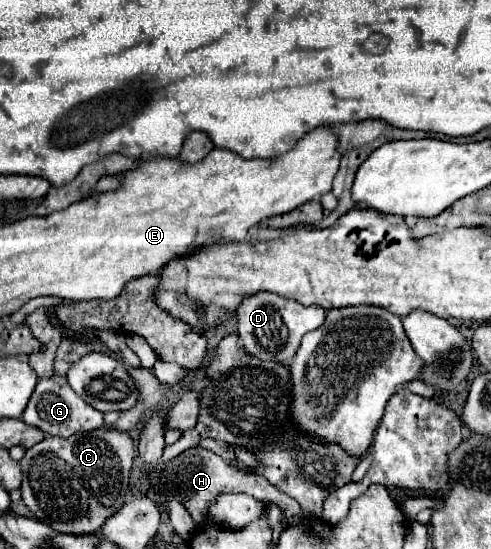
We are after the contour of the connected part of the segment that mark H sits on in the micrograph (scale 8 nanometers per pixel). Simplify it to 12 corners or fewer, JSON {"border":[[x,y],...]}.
{"border":[[201,446],[161,470],[151,488],[169,490],[197,524],[223,492],[245,492],[281,506],[261,474],[239,474]]}

